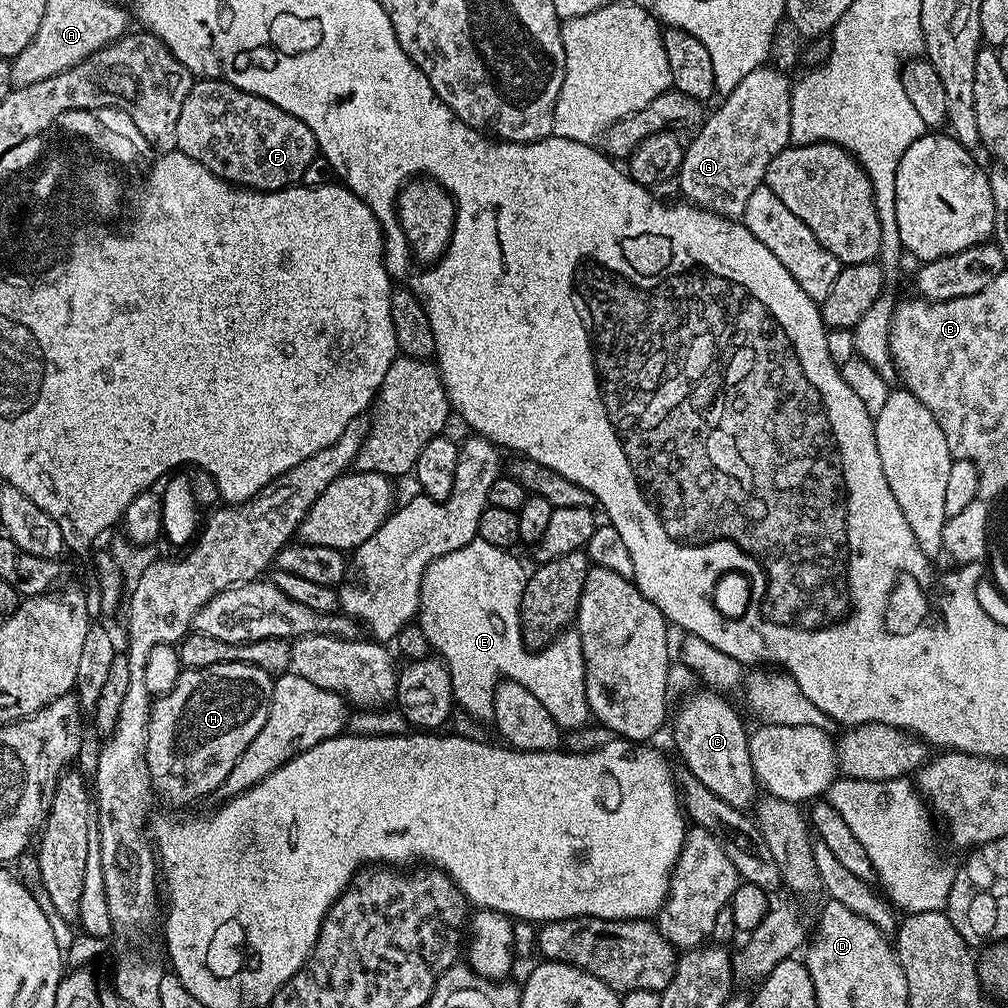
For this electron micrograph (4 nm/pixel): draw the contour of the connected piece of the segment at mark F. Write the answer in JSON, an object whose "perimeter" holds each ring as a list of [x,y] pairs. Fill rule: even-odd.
{"perimeter":[[[203,78],[193,83],[190,94],[186,94],[186,102],[182,102],[182,114],[178,114],[176,127],[175,151],[194,158],[194,162],[202,162],[206,170],[210,170],[227,184],[252,188],[256,192],[277,192],[299,185],[302,174],[306,174],[306,166],[310,166],[310,162],[318,154],[310,126],[294,118],[294,114],[274,106],[274,102],[266,102],[266,98],[258,98],[258,94],[238,90],[224,80]]]}

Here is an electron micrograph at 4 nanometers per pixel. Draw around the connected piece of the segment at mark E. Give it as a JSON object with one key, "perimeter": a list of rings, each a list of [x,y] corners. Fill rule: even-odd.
{"perimeter":[[[477,538],[450,554],[439,556],[424,572],[422,578],[418,613],[420,629],[426,634],[433,653],[443,660],[448,668],[453,701],[459,707],[461,704],[469,712],[465,712],[469,717],[492,716],[496,686],[503,678],[526,686],[526,690],[530,690],[530,694],[534,694],[534,698],[538,698],[538,702],[542,702],[542,706],[550,710],[561,729],[580,728],[590,720],[580,633],[564,630],[556,636],[554,642],[539,650],[533,650],[524,643],[520,603],[523,598],[526,569],[520,565],[519,558],[512,555],[516,554],[506,548],[490,546],[490,542]]]}

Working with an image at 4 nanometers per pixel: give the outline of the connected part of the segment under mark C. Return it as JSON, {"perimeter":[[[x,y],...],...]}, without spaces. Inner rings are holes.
{"perimeter":[[[693,691],[676,716],[676,748],[684,759],[683,767],[722,802],[751,809],[758,799],[758,781],[750,762],[749,729],[744,729],[743,718],[719,691],[704,691],[708,692]]]}

